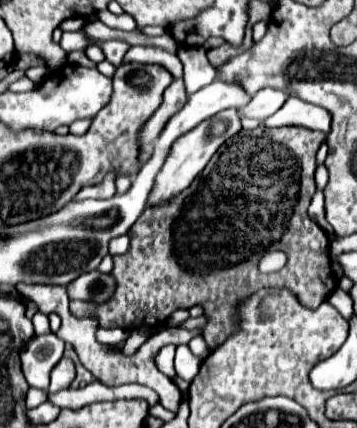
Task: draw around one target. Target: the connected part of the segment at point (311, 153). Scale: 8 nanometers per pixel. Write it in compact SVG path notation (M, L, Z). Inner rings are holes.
M282 126L282 128L254 128L238 132L224 144L200 172L200 176L180 194L172 204L160 208L148 208L128 230L130 248L122 256L114 256L112 276L116 280L116 290L106 304L92 304L82 300L70 300L74 316L96 314L102 328L124 328L128 332L138 330L140 326L158 328L174 310L192 308L196 304L204 306L206 316L210 318L204 328L204 340L210 348L218 348L234 328L238 328L238 306L248 296L260 288L288 288L296 294L298 302L306 308L318 308L328 294L336 288L336 278L332 272L332 260L328 256L328 236L322 228L310 220L308 206L316 192L314 170L316 170L316 152L324 142L322 132L308 130L304 126ZM268 136L278 148L268 146ZM274 182L288 182L282 196L278 198L278 210L272 214L272 204L268 202L268 190ZM290 204L288 212L280 206ZM268 250L288 252L288 264L280 270L284 280L260 280L258 260Z

